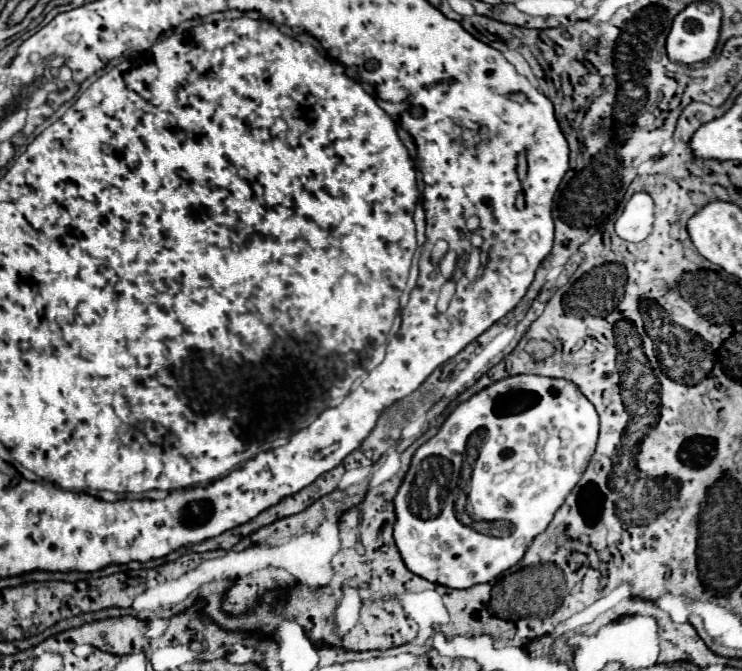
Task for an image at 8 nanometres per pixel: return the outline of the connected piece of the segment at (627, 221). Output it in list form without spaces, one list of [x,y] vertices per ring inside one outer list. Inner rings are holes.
[[[634,194],[622,216],[616,220],[614,228],[616,228],[616,234],[622,238],[622,240],[628,240],[628,242],[642,242],[648,238],[650,230],[652,230],[652,220],[654,220],[654,203],[652,198],[648,194]]]

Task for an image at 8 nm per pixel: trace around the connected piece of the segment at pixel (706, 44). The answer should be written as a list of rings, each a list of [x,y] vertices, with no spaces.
[[[692,2],[674,18],[672,30],[668,34],[666,50],[670,60],[678,64],[704,62],[712,57],[718,38],[720,38],[720,8],[714,6],[712,2]]]

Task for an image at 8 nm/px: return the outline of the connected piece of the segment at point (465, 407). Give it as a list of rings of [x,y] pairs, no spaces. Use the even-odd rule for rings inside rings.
[[[510,376],[504,380],[494,382],[492,386],[480,390],[478,394],[474,394],[470,400],[462,402],[442,424],[440,432],[430,438],[426,444],[422,444],[416,454],[412,456],[412,464],[410,470],[406,472],[406,478],[394,498],[394,506],[396,506],[396,524],[394,524],[394,540],[398,546],[398,552],[406,564],[406,568],[410,572],[414,572],[420,578],[426,578],[428,582],[434,584],[442,584],[448,588],[472,588],[476,584],[484,584],[484,582],[492,582],[494,578],[498,578],[504,570],[512,568],[514,564],[518,564],[528,548],[528,544],[548,528],[554,512],[564,504],[566,496],[572,492],[572,488],[576,486],[576,482],[582,478],[594,448],[596,448],[596,440],[598,440],[598,414],[594,410],[594,406],[588,402],[588,398],[578,390],[578,386],[574,386],[568,380],[560,380],[560,378],[544,378],[544,376]],[[464,444],[474,444],[478,448],[468,448],[472,452],[476,452],[476,458],[472,460],[472,456],[468,456],[468,450],[464,450]]]

